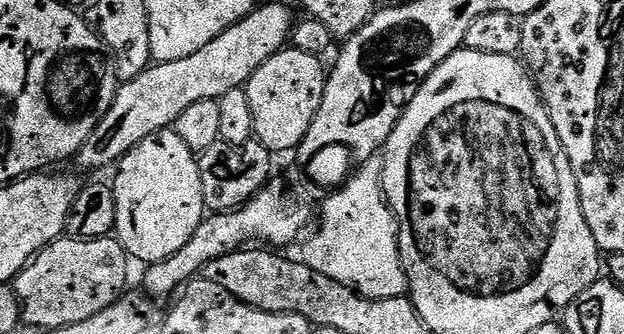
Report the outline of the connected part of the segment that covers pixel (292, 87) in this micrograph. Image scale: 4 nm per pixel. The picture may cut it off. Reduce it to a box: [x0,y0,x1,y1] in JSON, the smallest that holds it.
[245,49,327,153]

